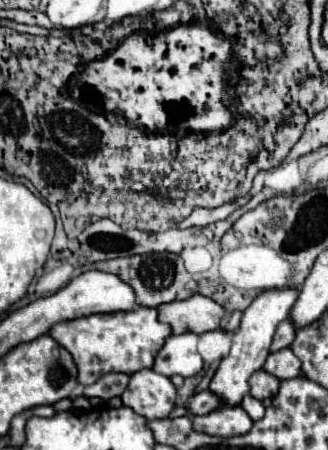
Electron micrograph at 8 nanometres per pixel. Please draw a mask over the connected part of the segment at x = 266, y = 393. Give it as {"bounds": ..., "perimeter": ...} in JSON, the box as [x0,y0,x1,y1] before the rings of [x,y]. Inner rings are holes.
{"bounds":[250,369,280,401],"perimeter":[[[264,369],[256,371],[250,377],[250,395],[264,401],[264,399],[272,399],[280,389],[280,379],[276,379],[274,375],[266,373]]]}

